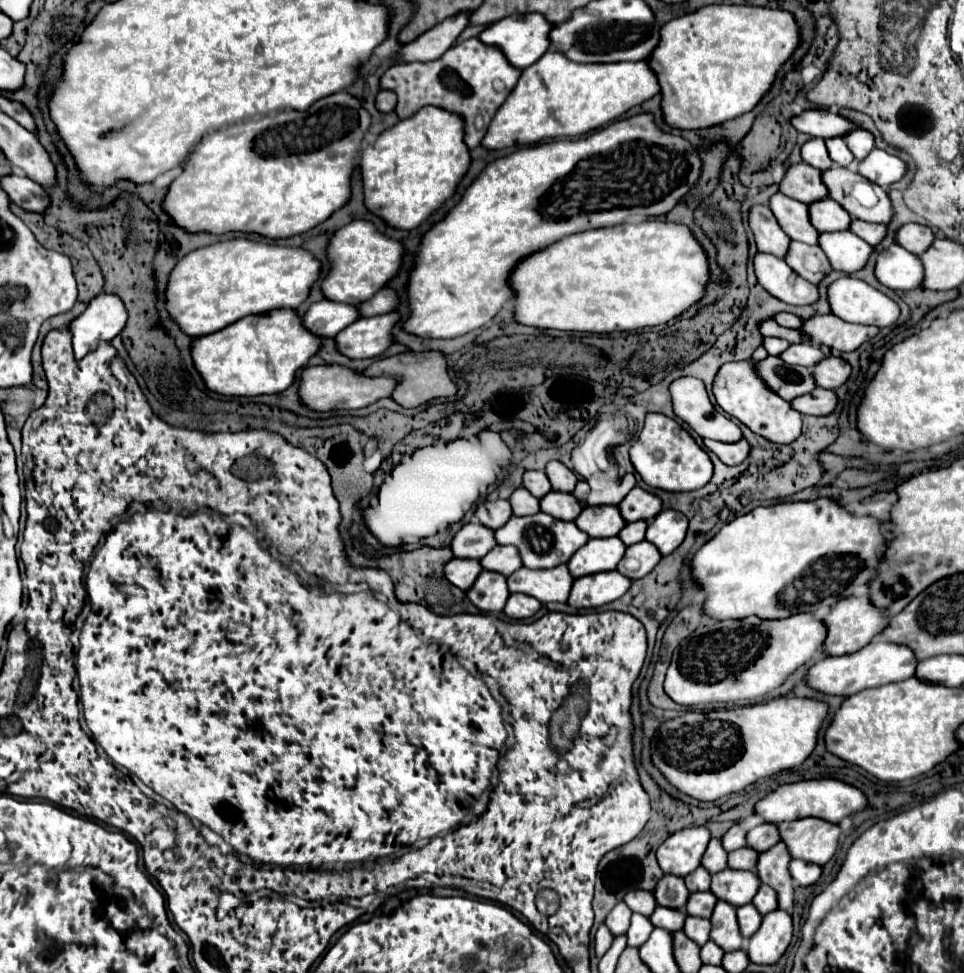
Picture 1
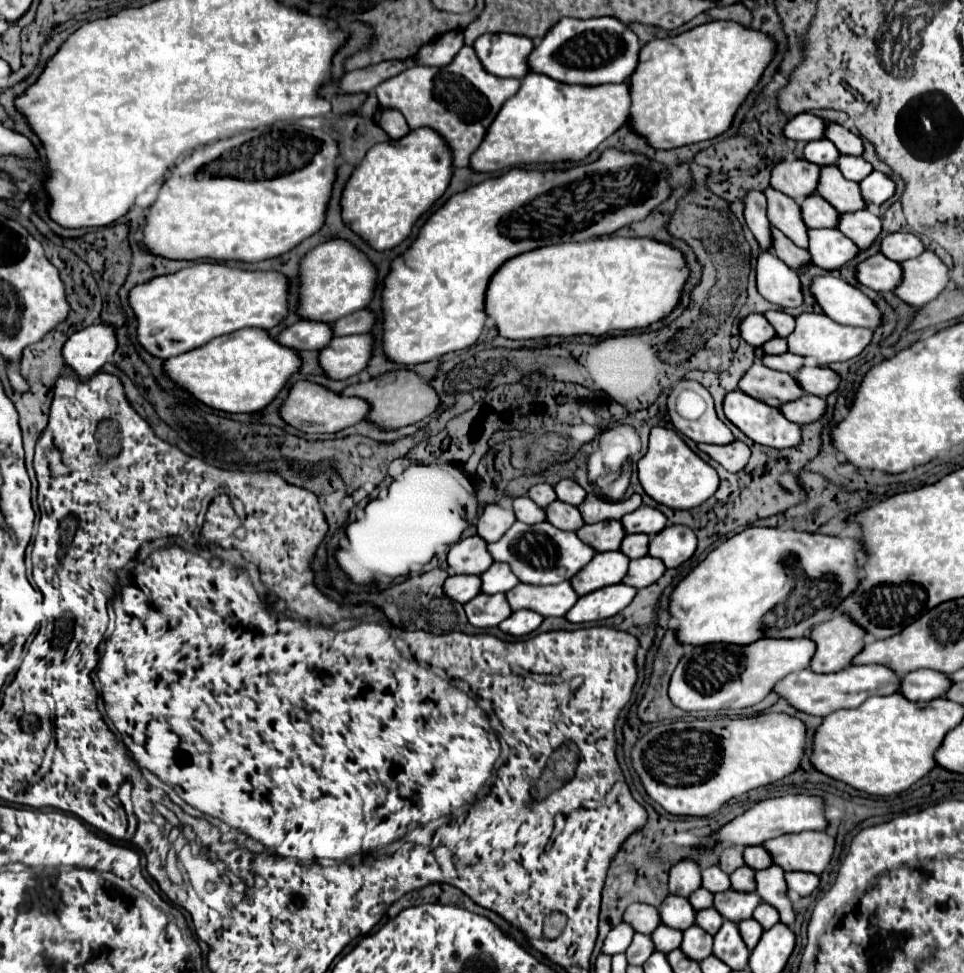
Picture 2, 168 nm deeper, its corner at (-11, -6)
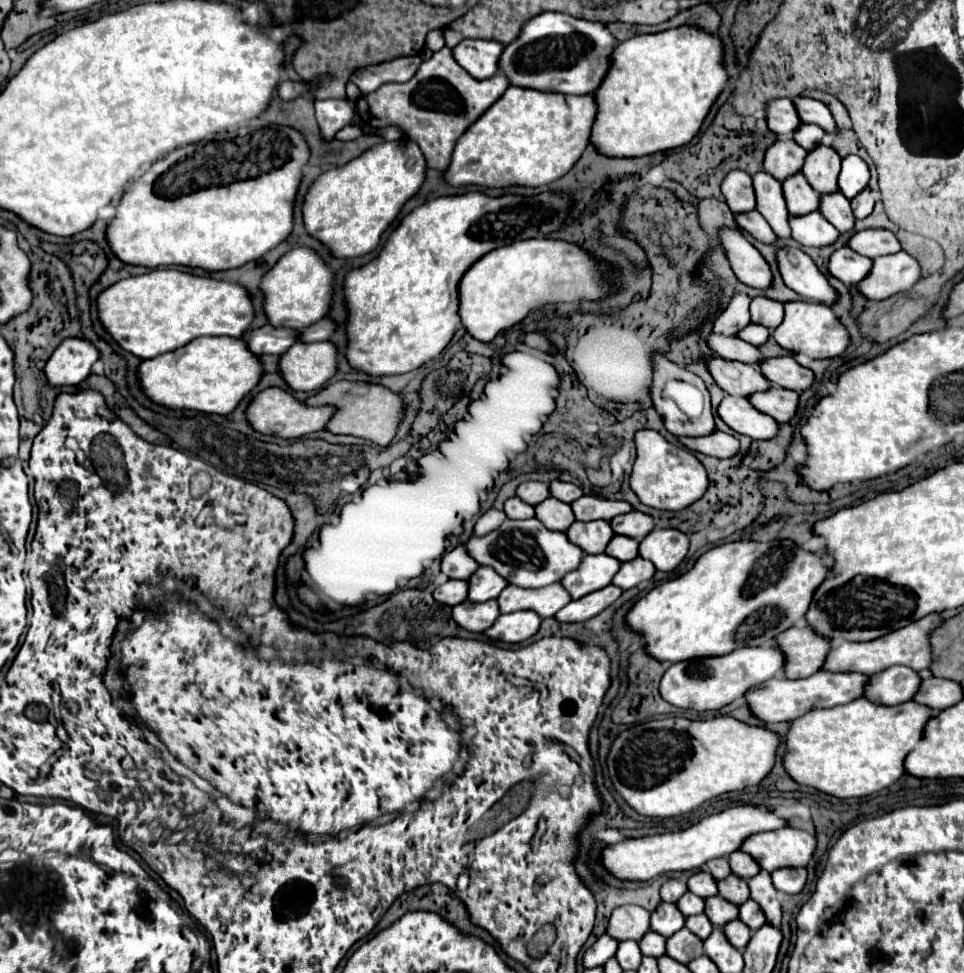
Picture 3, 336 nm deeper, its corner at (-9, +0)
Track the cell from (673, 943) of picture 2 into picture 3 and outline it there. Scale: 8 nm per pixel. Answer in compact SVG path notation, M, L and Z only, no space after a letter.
M648 931L644 939L640 939L640 949L642 949L642 955L660 957L666 953L666 937L658 935L656 931Z

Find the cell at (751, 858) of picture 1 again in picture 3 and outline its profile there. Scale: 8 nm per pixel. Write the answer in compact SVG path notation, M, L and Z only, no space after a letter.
M728 875L724 877L722 881L718 881L718 891L724 899L736 903L736 905L742 905L748 897L750 897L750 891L748 891L748 883L738 877L738 875Z

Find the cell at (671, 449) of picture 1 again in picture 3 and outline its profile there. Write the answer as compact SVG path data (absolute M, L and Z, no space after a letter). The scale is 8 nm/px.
M642 429L636 433L636 449L638 457L630 475L630 487L640 497L640 501L648 507L664 509L664 511L680 511L682 507L692 505L708 491L710 479L700 465L700 461L688 449L672 445L654 429Z

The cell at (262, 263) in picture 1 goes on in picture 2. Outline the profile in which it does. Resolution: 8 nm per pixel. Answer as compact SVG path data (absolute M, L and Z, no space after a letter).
M196 263L172 275L154 277L128 293L136 315L136 339L150 355L170 359L214 337L244 327L272 329L288 315L288 281L276 271L242 271L222 263Z

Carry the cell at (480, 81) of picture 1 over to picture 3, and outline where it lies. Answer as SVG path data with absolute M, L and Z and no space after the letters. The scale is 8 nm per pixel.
M444 47L436 51L428 61L424 61L410 81L380 85L372 95L364 99L368 109L364 109L360 117L376 129L390 123L400 125L406 137L420 145L428 167L444 171L450 165L456 141L494 101L502 97L508 85L510 81L504 73L496 73L490 79L474 79L466 69L458 65L452 49Z

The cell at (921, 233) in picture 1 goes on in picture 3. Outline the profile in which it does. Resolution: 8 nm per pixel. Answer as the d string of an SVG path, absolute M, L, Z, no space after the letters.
M864 229L858 231L848 247L852 247L856 253L866 255L870 259L876 259L878 255L890 255L890 253L878 253L878 251L900 251L900 241L896 239L896 235L888 229Z

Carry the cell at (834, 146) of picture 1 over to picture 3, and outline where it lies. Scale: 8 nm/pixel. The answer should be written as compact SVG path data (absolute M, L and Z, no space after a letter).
M848 155L842 159L842 171L838 183L840 183L840 191L848 199L858 195L868 185L868 179L870 179L870 169L858 155Z

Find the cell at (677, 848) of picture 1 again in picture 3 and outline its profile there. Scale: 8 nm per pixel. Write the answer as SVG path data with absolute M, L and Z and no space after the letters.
M668 879L668 881L662 885L662 889L660 889L660 897L662 897L662 901L676 903L686 891L688 891L686 881L680 881L680 879Z

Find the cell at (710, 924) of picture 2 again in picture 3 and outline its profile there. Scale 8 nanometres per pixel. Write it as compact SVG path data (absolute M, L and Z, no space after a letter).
M704 913L688 917L688 919L686 919L686 927L688 927L692 933L696 933L700 939L706 939L706 937L712 933L712 929L714 929L714 925L710 923L710 919L708 919Z

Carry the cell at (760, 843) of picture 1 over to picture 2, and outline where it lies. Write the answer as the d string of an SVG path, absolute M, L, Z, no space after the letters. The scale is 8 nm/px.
M756 845L756 847L746 847L746 849L744 849L744 863L746 863L750 869L760 871L760 869L766 869L766 867L772 865L772 857L770 857L770 853L768 853L764 847L760 847L760 845Z

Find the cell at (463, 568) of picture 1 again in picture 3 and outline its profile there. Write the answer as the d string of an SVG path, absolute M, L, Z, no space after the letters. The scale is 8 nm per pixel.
M448 579L446 583L442 583L434 591L434 597L440 603L446 603L446 605L452 605L454 607L454 605L462 603L468 597L468 583L466 581L460 581L460 579Z

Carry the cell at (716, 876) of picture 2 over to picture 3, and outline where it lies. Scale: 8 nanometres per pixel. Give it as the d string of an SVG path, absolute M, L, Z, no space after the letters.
M698 871L698 873L694 873L690 879L688 879L688 889L692 891L692 893L696 893L696 895L700 895L700 897L712 897L712 895L716 895L718 893L718 887L716 887L716 879L710 875L710 873L706 873L706 871Z

